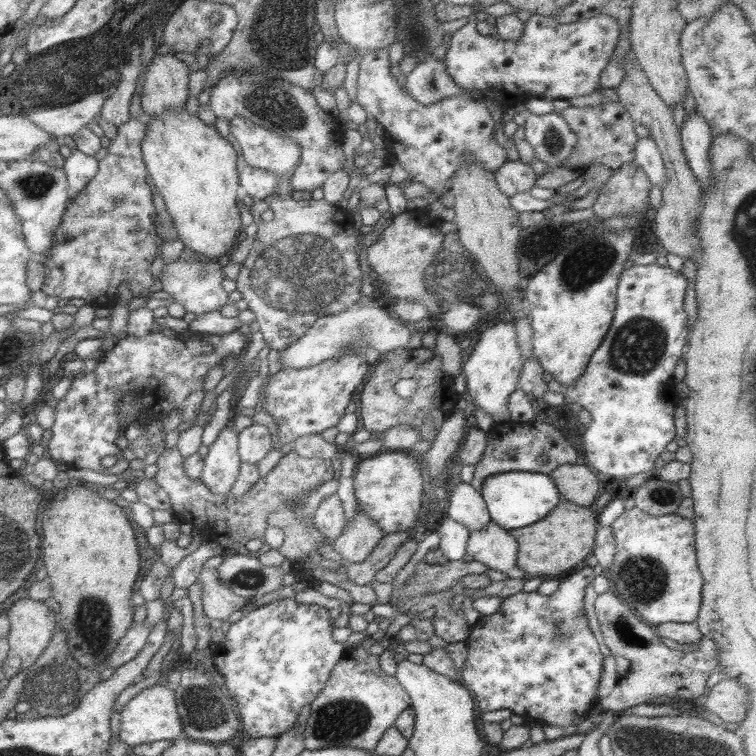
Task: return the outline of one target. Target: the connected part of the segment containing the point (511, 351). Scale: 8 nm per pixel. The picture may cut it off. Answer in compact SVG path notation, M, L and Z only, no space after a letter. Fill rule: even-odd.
M496 322L480 334L480 339L468 360L462 363L466 374L466 391L473 398L471 408L482 408L496 425L505 427L511 420L508 397L517 389L525 362L517 341L514 322Z

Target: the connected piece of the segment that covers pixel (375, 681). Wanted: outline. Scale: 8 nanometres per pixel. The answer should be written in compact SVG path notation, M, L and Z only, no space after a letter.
M356 646L346 650L345 655L336 663L336 666L331 672L330 678L326 683L326 686L320 691L320 694L311 702L311 713L306 724L306 729L304 729L304 744L305 748L308 750L316 750L319 748L328 748L328 747L354 747L354 748L363 748L364 750L372 751L377 747L378 741L382 738L382 735L388 728L394 726L398 716L402 714L403 710L411 706L411 696L408 694L408 691L398 682L398 679L395 676L386 674L379 663L379 656L371 654L368 649L364 649L361 646Z

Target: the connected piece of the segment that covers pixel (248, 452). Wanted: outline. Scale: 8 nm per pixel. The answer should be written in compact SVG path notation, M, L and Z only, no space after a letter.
M253 423L238 433L238 452L241 462L257 464L272 450L276 439L265 425Z

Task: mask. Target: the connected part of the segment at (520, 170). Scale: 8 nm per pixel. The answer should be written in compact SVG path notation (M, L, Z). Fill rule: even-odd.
M506 161L495 173L499 189L509 197L518 192L528 192L535 187L537 175L530 164L522 161Z

